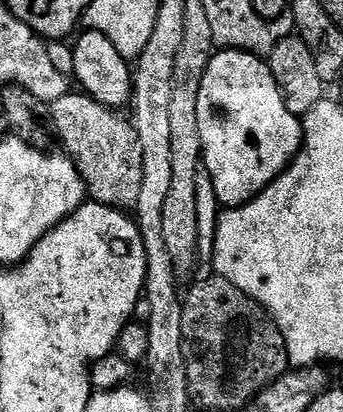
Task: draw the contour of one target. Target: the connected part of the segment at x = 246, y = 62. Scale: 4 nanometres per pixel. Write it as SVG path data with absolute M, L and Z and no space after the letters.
M237 49L213 52L206 75L202 75L202 87L198 87L198 135L202 135L203 172L212 182L217 201L230 209L254 200L267 185L272 185L274 179L300 154L300 146L304 144L301 118L286 107L267 60Z

